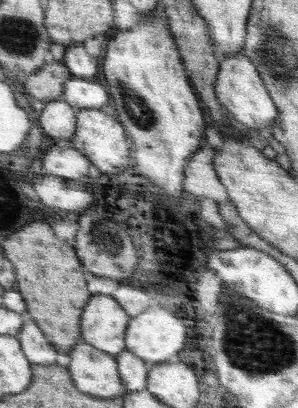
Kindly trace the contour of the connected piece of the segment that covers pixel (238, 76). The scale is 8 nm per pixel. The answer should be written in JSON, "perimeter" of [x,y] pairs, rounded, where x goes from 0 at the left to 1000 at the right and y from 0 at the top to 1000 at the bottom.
{"perimeter":[[[795,127],[742,135],[735,152],[721,225],[748,262],[758,262],[795,297],[836,311],[849,326],[862,326],[889,311],[916,311],[933,267],[883,196],[869,189],[872,179],[856,169],[852,150],[842,150],[812,127]]]}

